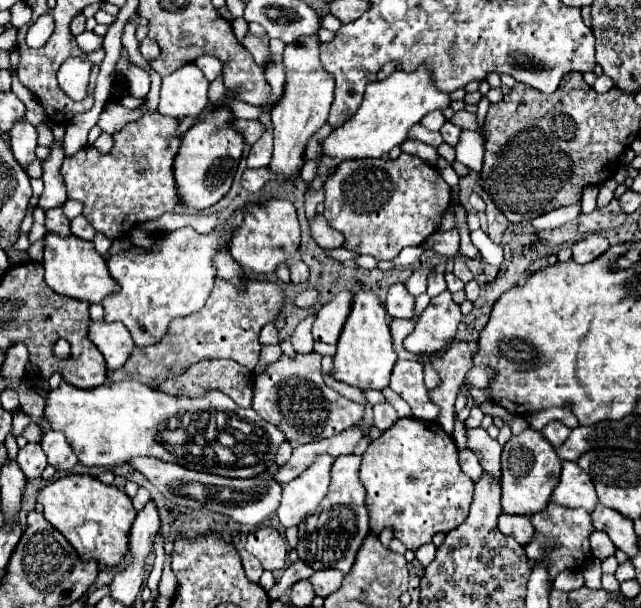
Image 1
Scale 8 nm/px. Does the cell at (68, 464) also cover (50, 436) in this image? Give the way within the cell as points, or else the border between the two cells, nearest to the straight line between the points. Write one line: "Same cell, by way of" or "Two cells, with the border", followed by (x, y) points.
Same cell, by way of (64, 464), (60, 447)

